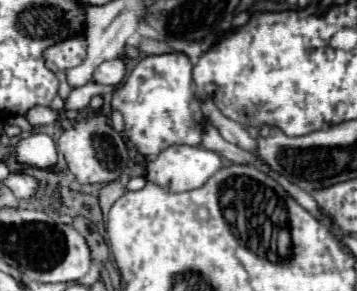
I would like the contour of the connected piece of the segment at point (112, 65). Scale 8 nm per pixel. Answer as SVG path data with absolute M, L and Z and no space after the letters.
M118 58L114 60L108 60L108 62L102 62L94 74L92 74L92 80L96 84L108 84L108 86L118 86L122 80L124 80L124 74L126 74L126 64Z

